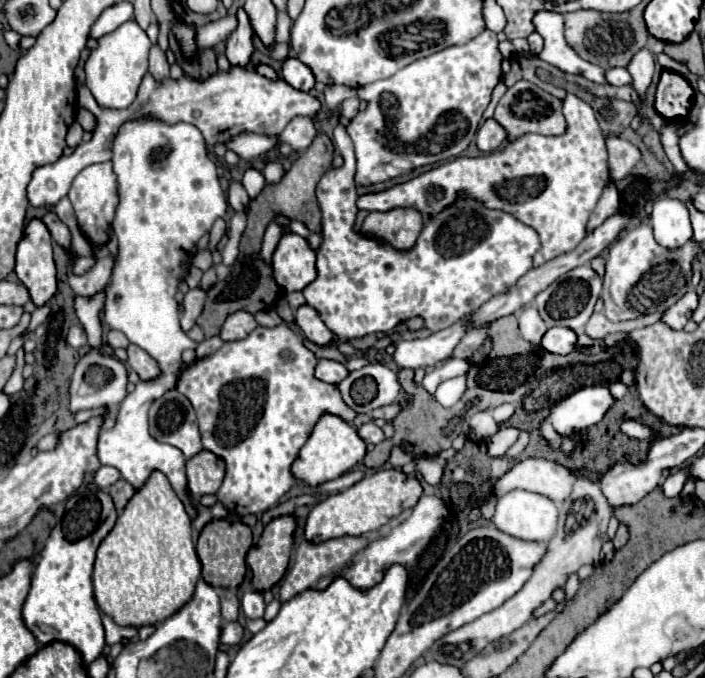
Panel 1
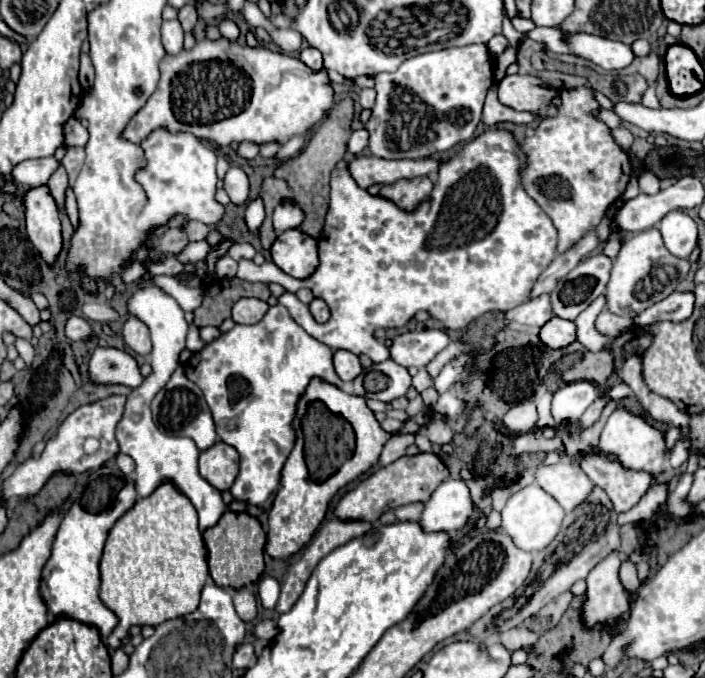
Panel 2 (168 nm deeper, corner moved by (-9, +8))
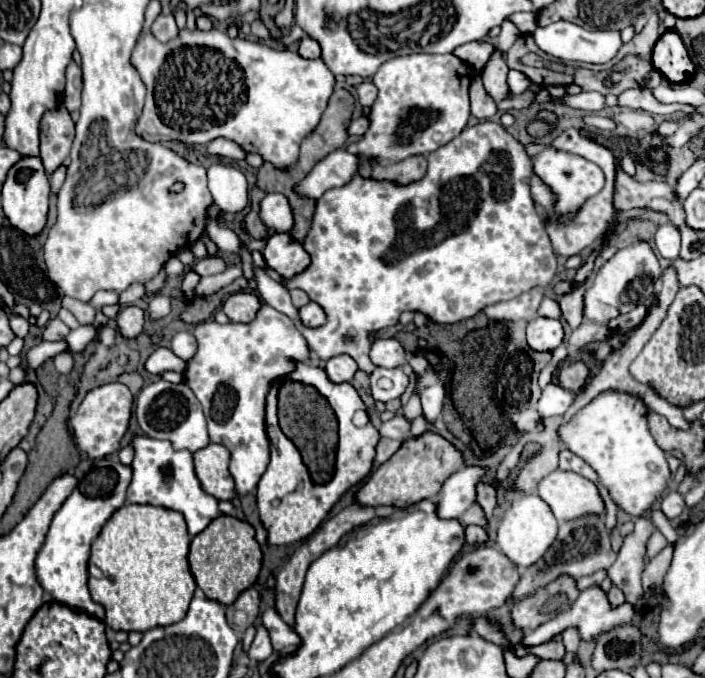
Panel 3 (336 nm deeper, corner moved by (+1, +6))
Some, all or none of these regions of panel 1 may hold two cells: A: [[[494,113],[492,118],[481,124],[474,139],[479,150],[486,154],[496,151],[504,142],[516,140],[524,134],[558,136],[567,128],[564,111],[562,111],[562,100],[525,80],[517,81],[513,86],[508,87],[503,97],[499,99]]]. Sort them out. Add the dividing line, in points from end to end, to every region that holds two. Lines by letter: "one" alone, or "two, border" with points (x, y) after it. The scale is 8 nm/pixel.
A: two, border (492, 118), (507, 133), (508, 140)

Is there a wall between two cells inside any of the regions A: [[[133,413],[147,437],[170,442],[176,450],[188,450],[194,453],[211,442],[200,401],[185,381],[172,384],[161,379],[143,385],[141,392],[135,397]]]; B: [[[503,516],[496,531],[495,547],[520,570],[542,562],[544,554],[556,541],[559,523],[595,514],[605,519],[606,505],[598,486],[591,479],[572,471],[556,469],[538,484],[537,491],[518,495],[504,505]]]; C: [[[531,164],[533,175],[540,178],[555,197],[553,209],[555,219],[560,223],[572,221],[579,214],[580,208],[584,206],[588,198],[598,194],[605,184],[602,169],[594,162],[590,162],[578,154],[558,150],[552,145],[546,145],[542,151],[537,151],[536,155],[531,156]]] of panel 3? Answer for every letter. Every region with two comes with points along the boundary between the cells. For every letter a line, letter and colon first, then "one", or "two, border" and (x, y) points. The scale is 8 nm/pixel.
A: one
B: two, border (536, 492), (549, 507), (559, 522)
C: one

